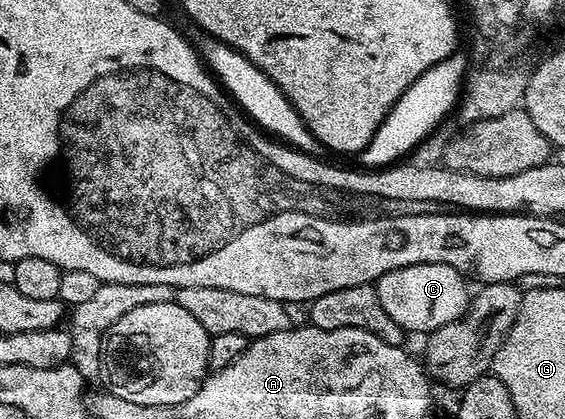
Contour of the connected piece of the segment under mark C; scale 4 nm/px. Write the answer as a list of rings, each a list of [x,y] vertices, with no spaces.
[[[426,263],[425,265],[407,265],[401,269],[382,275],[375,282],[378,299],[382,299],[382,307],[386,307],[386,315],[398,323],[409,334],[433,333],[446,323],[454,323],[463,317],[470,304],[469,282],[465,274],[454,267],[442,263]]]

